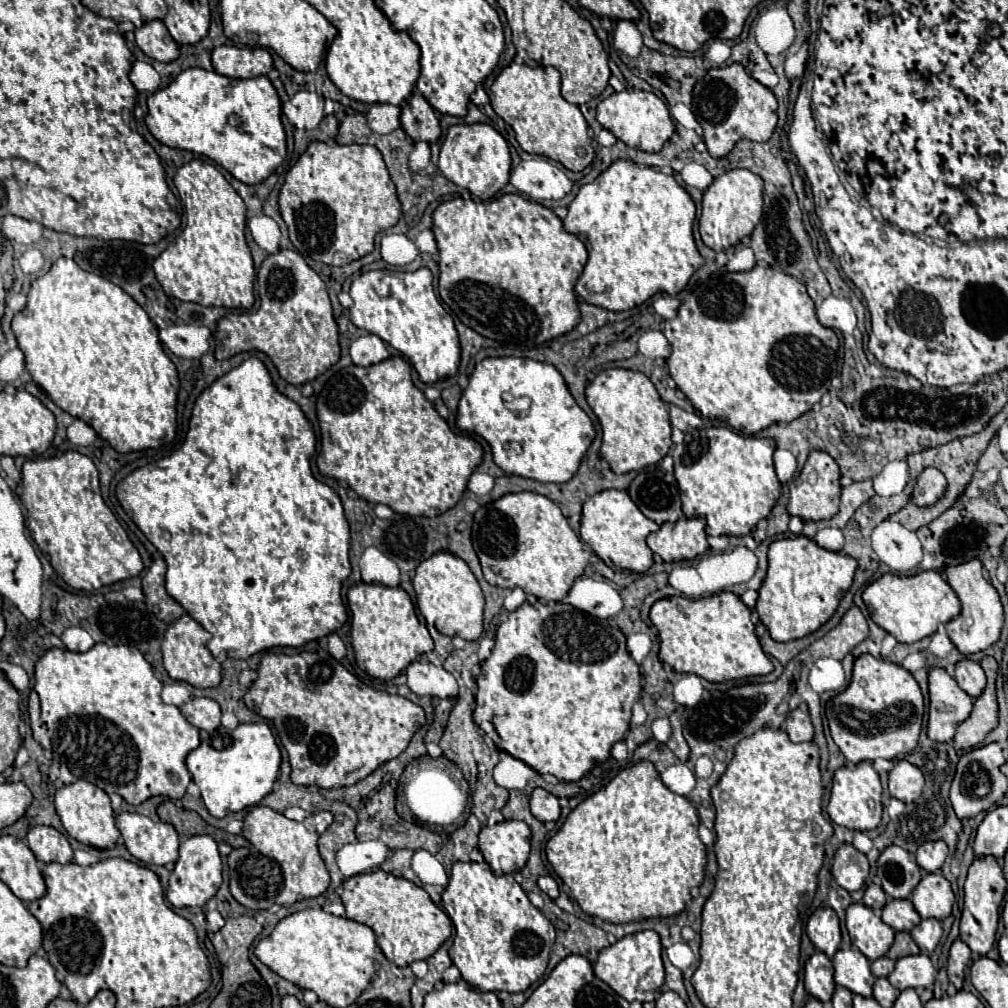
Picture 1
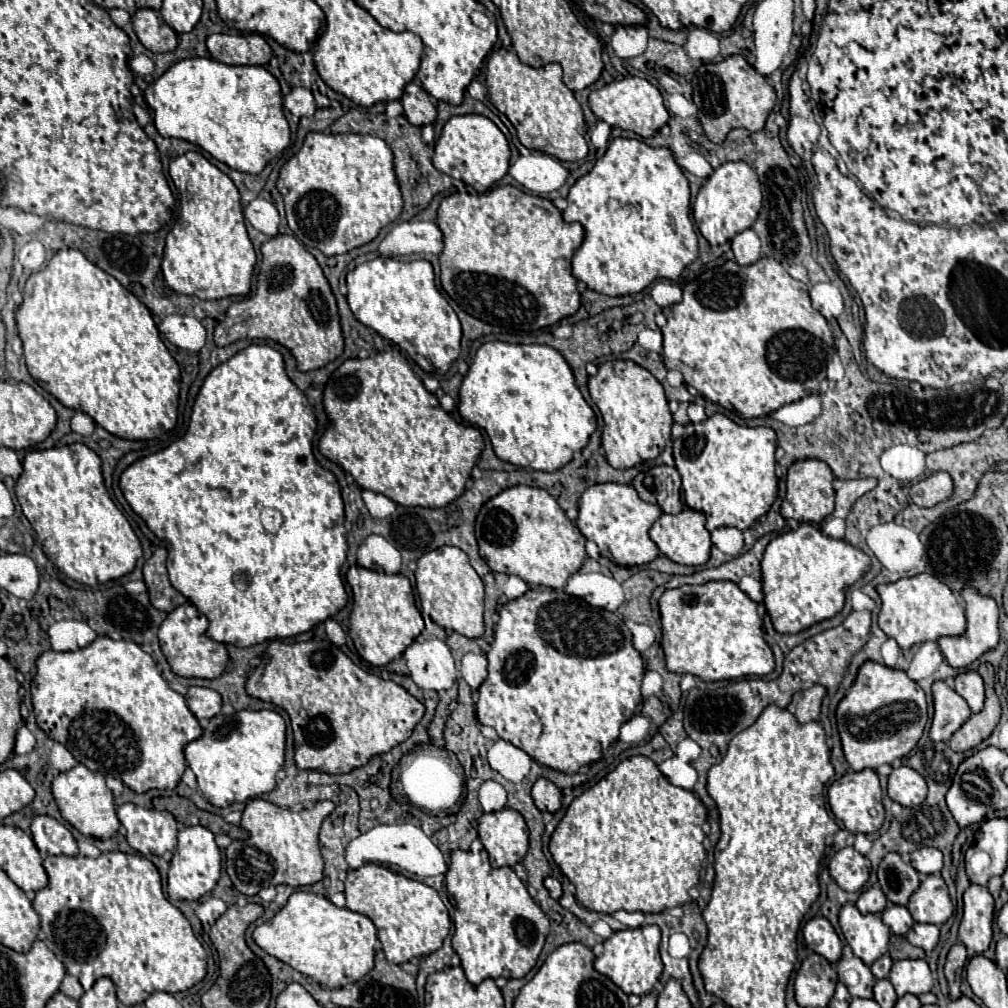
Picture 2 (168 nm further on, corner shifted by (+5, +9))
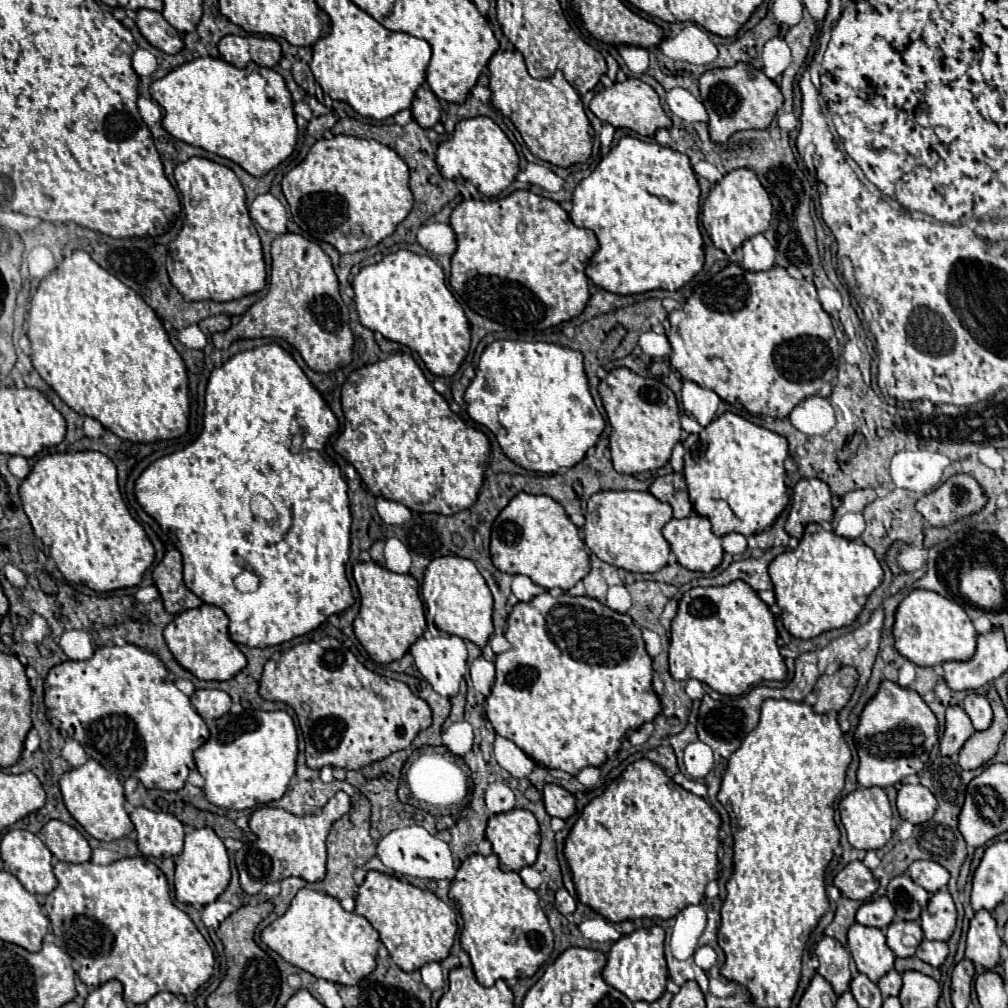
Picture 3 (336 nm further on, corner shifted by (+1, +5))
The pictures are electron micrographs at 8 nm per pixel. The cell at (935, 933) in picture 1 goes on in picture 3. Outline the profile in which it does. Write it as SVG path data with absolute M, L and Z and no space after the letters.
M926 939L922 941L922 945L918 945L918 953L916 953L916 957L930 963L932 967L940 967L946 955L948 955L948 945L944 941L926 941Z

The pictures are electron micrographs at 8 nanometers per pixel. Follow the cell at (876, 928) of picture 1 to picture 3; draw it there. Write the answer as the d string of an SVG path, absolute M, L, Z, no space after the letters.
M854 923L848 929L848 949L860 973L878 981L894 967L894 953L886 945L886 935L878 927Z

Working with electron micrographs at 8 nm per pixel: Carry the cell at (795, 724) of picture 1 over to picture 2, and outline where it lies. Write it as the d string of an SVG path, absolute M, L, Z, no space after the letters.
M822 685L806 687L794 695L792 713L796 715L798 723L808 723L812 719L818 719L824 695L826 695L826 687L822 687Z

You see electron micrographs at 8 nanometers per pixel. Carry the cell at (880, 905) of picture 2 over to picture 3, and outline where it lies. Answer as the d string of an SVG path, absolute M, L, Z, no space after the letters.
M878 897L874 901L868 901L856 913L858 923L868 927L878 927L878 929L888 927L892 919L894 919L894 907L888 897Z

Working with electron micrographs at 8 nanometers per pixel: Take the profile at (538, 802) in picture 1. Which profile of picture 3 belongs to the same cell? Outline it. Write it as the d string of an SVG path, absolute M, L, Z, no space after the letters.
M554 783L544 785L542 799L544 799L544 805L546 805L546 813L552 815L552 817L568 819L576 811L574 795L568 793L566 789L562 789L560 785L554 785Z

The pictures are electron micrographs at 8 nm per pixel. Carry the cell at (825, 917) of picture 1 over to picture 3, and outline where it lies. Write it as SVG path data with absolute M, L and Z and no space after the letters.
M822 937L816 943L814 949L820 967L818 973L834 987L838 995L842 995L848 989L848 983L852 979L850 975L850 953L844 949L840 941L834 941L832 937Z

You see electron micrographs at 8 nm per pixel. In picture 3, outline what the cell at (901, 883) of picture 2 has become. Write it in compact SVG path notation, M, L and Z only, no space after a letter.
M902 873L898 877L892 877L886 889L886 897L896 909L898 919L906 921L918 921L922 909L926 907L930 893L916 885L908 873Z

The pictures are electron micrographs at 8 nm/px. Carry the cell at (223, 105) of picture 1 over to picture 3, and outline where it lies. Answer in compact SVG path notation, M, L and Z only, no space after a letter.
M200 57L176 67L166 77L154 81L150 85L150 93L152 93L152 99L162 107L164 111L162 125L172 137L184 143L202 147L224 159L230 159L254 177L264 177L270 169L282 163L296 147L298 129L294 121L294 111L292 111L292 95L282 75L268 67L250 63L244 69L236 69L224 59Z

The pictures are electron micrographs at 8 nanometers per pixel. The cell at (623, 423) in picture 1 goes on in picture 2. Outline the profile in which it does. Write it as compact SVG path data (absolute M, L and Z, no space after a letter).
M608 361L600 365L594 377L590 377L588 391L604 419L602 447L606 451L606 461L612 467L628 469L642 461L656 459L664 451L670 441L674 419L664 389L650 371L634 361Z

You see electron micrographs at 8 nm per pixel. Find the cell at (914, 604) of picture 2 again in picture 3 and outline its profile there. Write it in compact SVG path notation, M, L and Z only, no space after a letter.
M912 589L894 613L896 649L914 665L938 665L944 661L964 661L974 655L976 629L964 607L934 591Z

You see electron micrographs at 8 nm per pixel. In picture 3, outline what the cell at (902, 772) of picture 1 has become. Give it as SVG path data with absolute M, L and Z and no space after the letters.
M902 783L898 787L896 807L902 819L910 823L924 823L928 821L936 811L936 797L930 793L928 787L922 783Z

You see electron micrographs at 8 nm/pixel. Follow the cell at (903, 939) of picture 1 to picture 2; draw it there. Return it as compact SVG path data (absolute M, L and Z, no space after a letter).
M892 939L890 941L890 957L892 959L926 959L926 953L914 945L910 945L906 939Z

